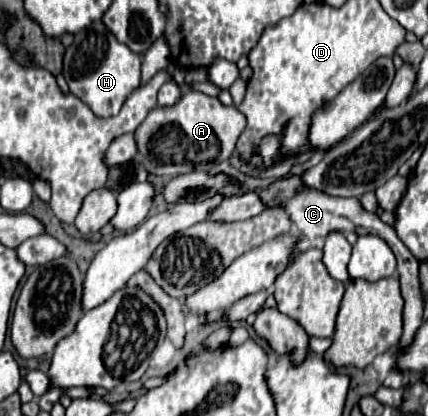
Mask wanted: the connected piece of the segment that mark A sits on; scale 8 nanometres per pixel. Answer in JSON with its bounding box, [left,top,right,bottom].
[135,90,245,176]

